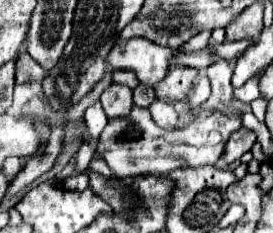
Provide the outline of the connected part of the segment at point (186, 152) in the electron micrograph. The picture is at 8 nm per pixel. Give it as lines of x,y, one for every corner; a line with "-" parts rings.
132,106
128,116
108,120
108,126
102,130
98,138
94,156
102,156
118,178
128,178
146,172
172,172
176,168
196,168
204,164
216,164
224,154
226,142
240,126
242,126
240,120
230,120
220,112
212,112
202,122
192,122
186,128
162,130
154,124
148,108

